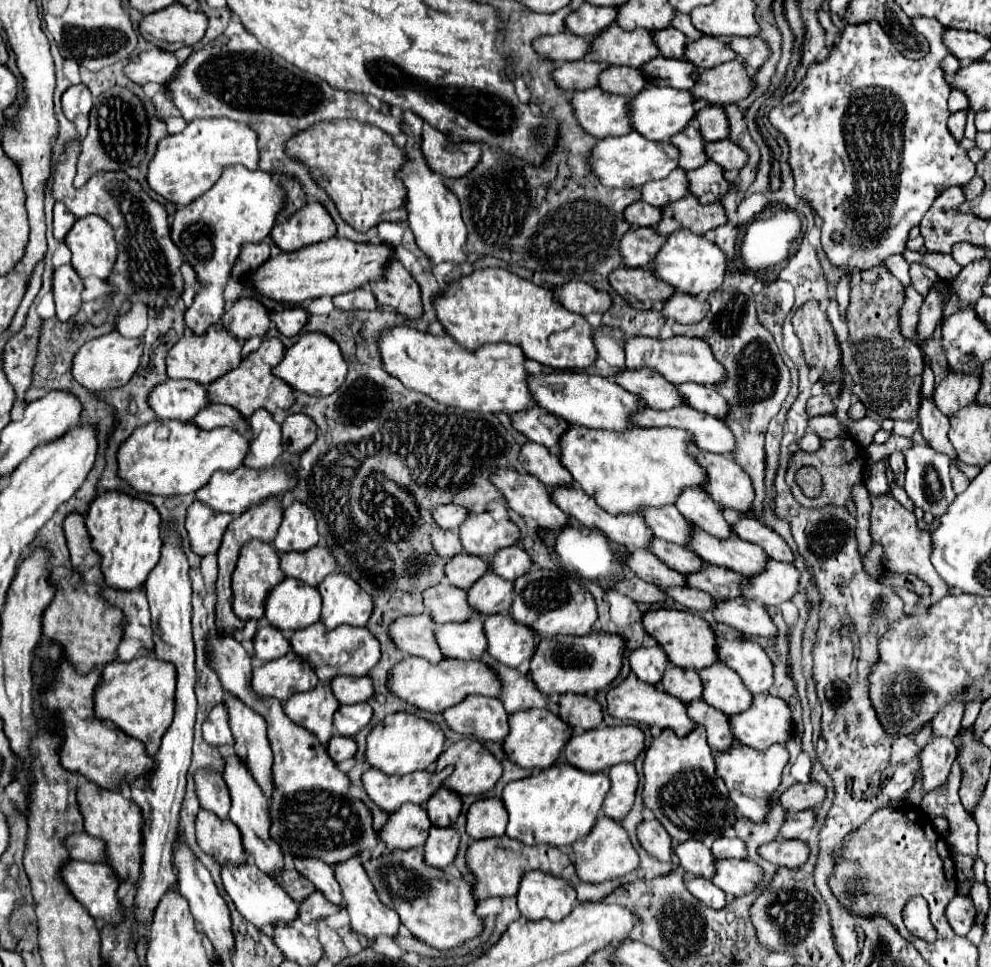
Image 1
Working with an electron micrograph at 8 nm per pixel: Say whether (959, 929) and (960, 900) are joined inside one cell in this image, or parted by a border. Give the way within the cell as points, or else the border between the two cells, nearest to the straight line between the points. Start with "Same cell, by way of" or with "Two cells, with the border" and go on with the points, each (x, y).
Same cell, by way of (954, 923)

